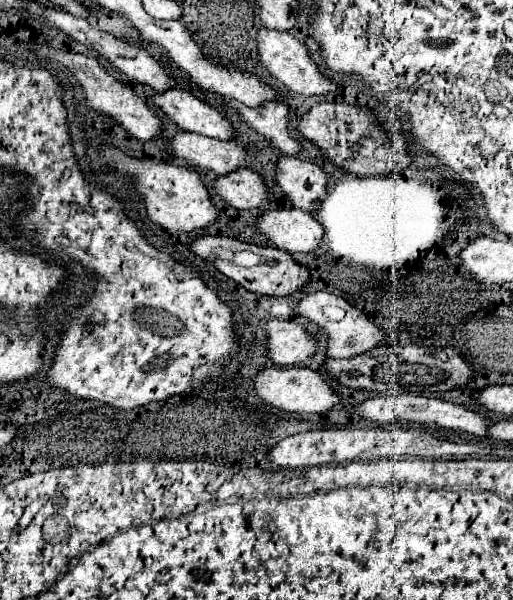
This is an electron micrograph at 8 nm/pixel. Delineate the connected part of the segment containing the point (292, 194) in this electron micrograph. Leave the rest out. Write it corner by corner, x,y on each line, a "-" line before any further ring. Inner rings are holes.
282,155
276,163
274,181
292,207
312,213
324,201
328,175
318,165

